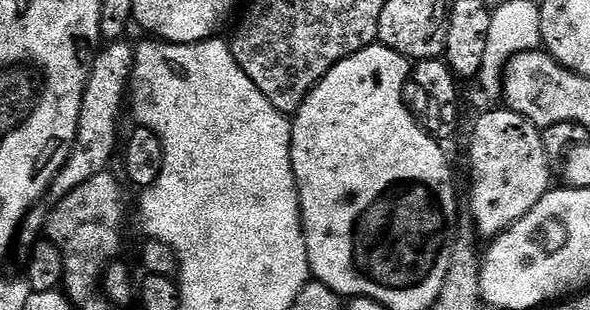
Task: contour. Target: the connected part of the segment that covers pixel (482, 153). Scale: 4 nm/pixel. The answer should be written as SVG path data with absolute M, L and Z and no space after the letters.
M509 108L490 110L482 114L474 122L474 131L470 134L470 214L478 231L479 239L493 240L516 224L536 204L540 204L542 197L552 188L550 170L552 163L548 160L548 152L544 148L542 130L532 124L520 112Z

